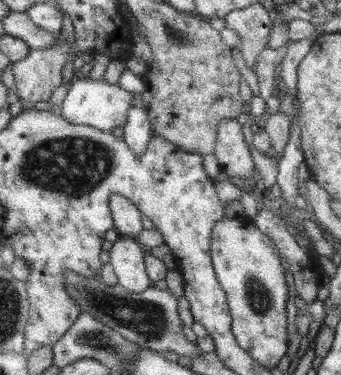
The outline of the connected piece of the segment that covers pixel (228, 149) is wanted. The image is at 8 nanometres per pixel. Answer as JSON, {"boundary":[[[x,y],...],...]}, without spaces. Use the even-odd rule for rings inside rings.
{"boundary":[[[224,119],[218,123],[214,154],[221,170],[230,177],[248,176],[253,173],[254,160],[237,119]]]}

